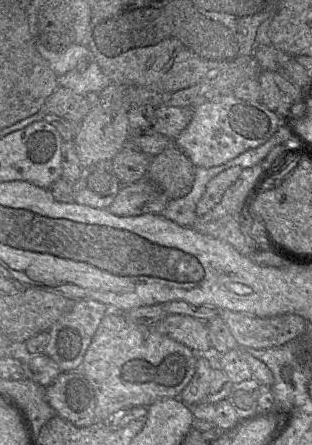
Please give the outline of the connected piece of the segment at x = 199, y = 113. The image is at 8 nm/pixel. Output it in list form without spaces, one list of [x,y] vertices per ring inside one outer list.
[[[221,94],[193,108],[187,127],[176,137],[174,146],[183,151],[195,167],[216,167],[236,158],[249,149],[265,143],[282,125],[287,129],[289,120],[264,106],[260,101],[245,101],[233,94]]]

